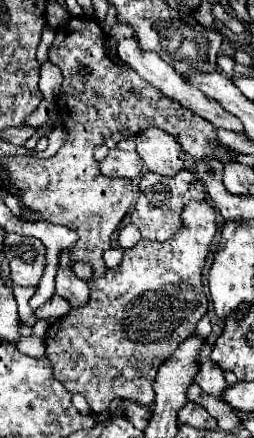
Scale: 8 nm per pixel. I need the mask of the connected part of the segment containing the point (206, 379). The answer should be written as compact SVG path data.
M204 342L204 346L200 348L200 354L196 356L196 362L198 362L198 372L196 372L196 378L194 382L206 392L206 394L212 394L212 396L218 396L222 394L222 390L228 386L228 382L224 380L224 374L220 368L216 368L212 364L212 360L208 358L212 352L212 346L208 342Z

